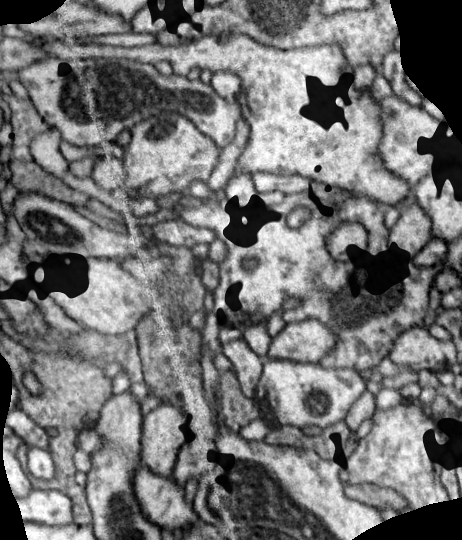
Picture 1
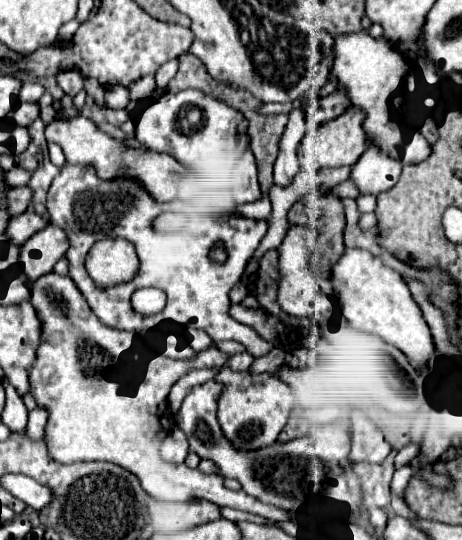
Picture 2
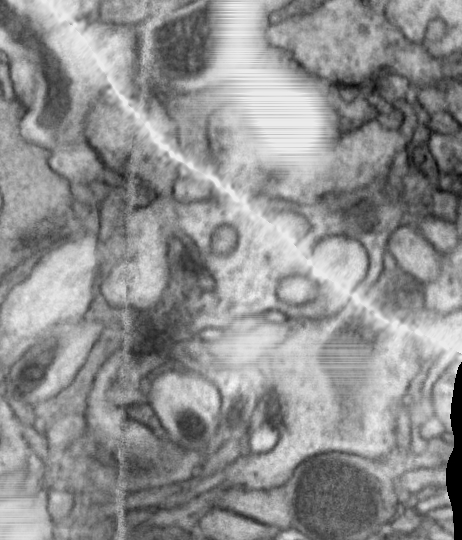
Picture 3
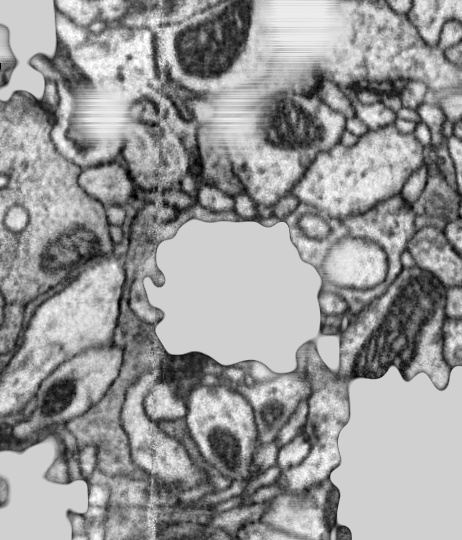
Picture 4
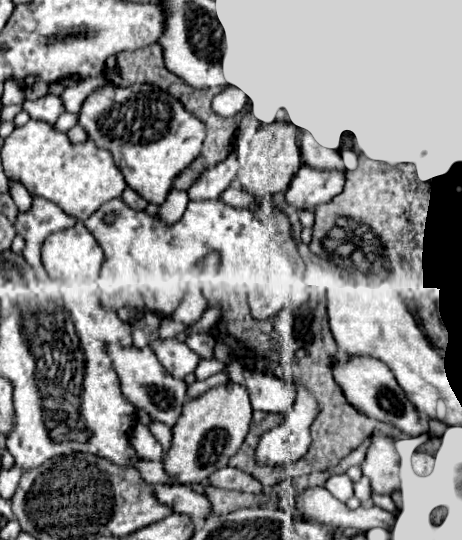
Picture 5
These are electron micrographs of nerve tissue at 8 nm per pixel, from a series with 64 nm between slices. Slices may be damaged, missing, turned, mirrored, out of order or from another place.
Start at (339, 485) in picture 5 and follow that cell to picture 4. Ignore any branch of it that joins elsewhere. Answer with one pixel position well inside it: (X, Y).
(98, 495)

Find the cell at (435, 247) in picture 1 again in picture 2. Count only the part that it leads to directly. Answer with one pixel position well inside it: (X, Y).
(19, 229)

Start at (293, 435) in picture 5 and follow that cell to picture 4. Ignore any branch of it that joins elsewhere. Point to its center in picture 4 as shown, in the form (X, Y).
(166, 459)

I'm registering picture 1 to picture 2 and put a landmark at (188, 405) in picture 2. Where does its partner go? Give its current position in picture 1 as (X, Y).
(230, 128)

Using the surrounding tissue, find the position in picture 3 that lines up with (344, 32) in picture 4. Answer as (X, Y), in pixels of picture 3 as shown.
(328, 29)

